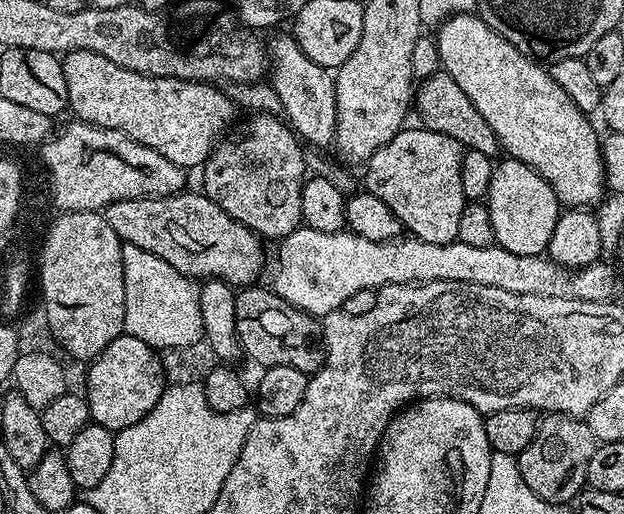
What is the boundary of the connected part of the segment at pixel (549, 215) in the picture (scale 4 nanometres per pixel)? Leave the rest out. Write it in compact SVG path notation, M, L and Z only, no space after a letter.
M506 156L504 160L494 164L487 198L491 227L495 227L495 244L511 251L511 255L540 257L549 248L551 231L555 231L563 206L543 175L513 157Z

